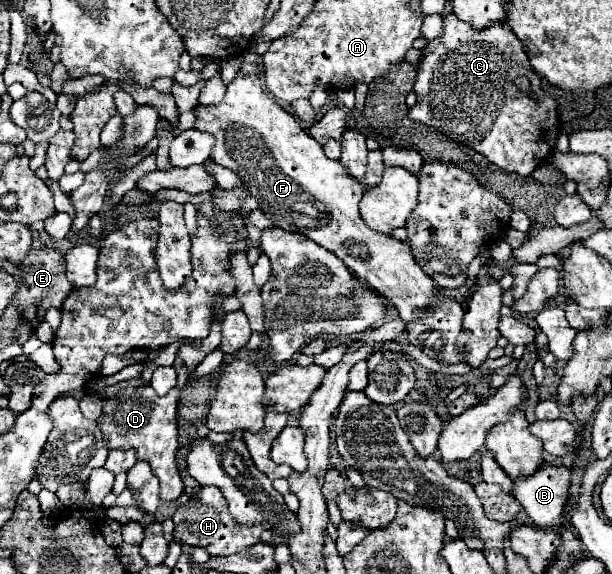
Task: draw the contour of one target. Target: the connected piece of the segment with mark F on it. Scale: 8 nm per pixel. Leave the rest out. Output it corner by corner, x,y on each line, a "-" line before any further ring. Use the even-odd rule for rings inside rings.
237,75
227,85
227,93
221,103
197,105
193,113
195,113
197,131
205,131
215,137
211,157
239,175
239,179
245,183
249,193
259,201
259,207
267,219
271,219
277,227
285,231
307,235
317,245
335,253
359,279
367,281
377,293
381,293
391,305
395,305
399,315
405,321
409,321
407,323
409,343
417,345
429,357
441,359
445,363
463,361
463,353
455,345
457,335
461,333
461,321
465,315
461,303
451,299
439,301
433,279
425,275
423,269
413,261
409,243
397,241
391,235
377,233
371,227
367,227
357,207
365,191
365,185
359,181
353,181
353,177
345,173
345,167
339,161
325,157
323,147
299,125
299,121
275,103
275,99
267,93
259,75
-
433,303
439,303
439,307
431,309
429,305

